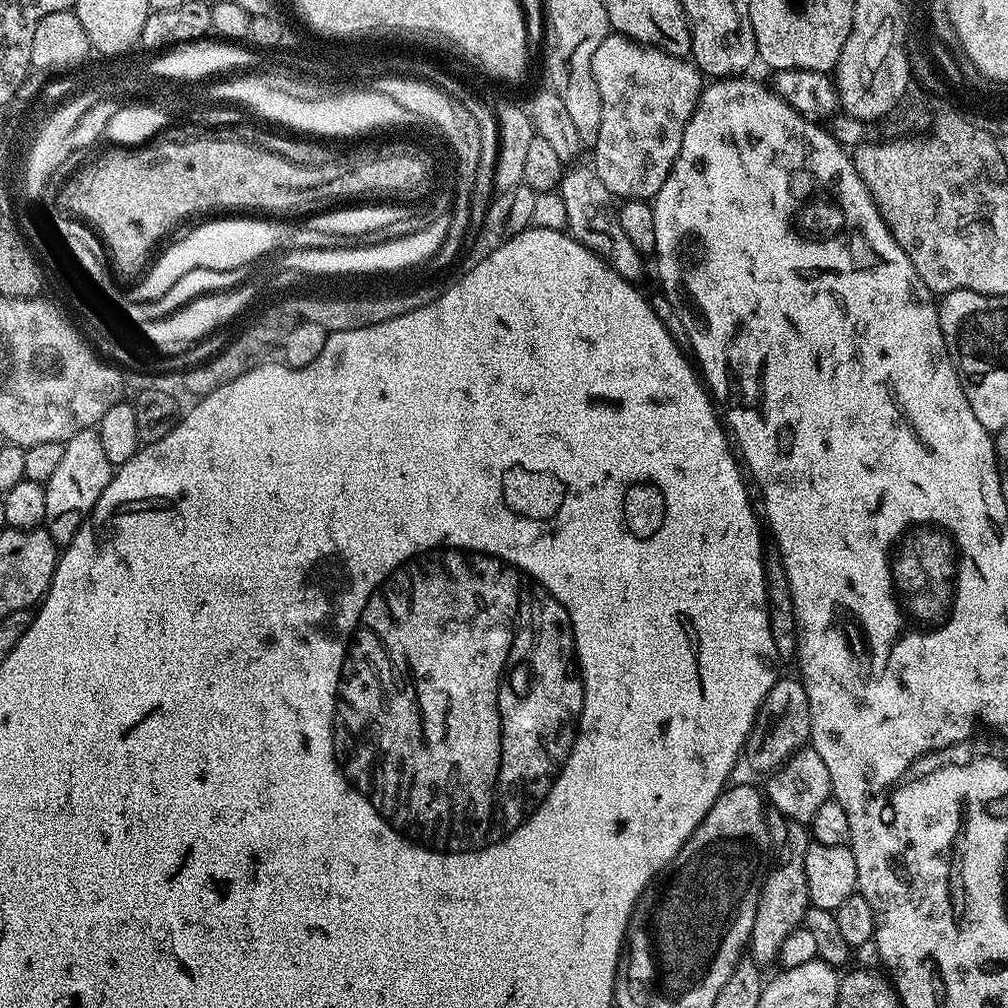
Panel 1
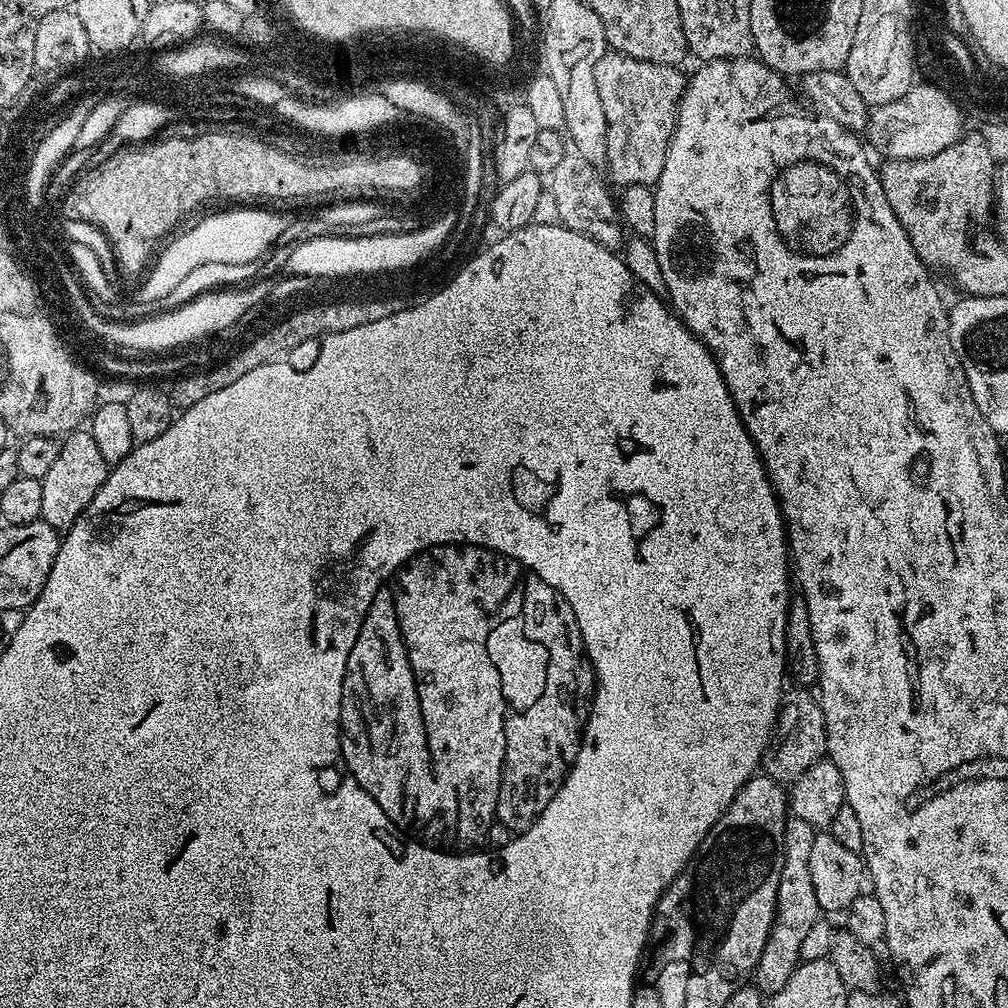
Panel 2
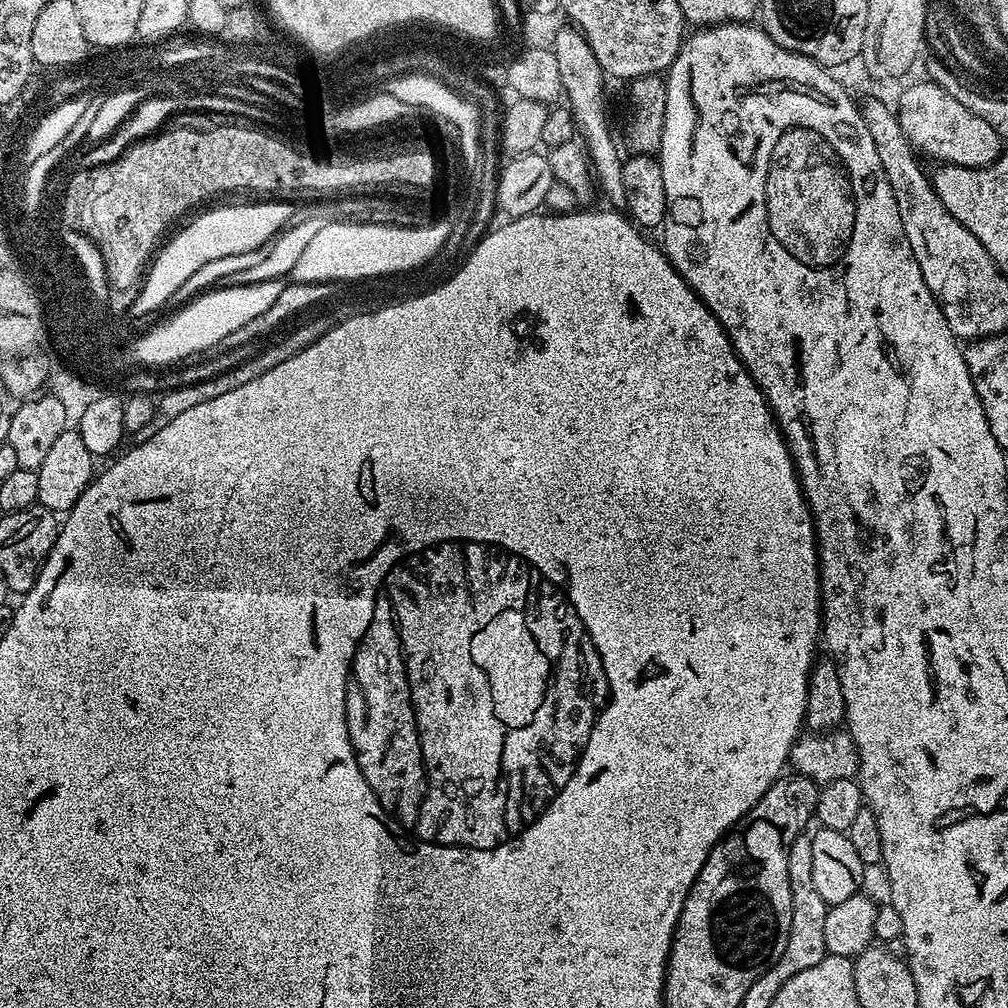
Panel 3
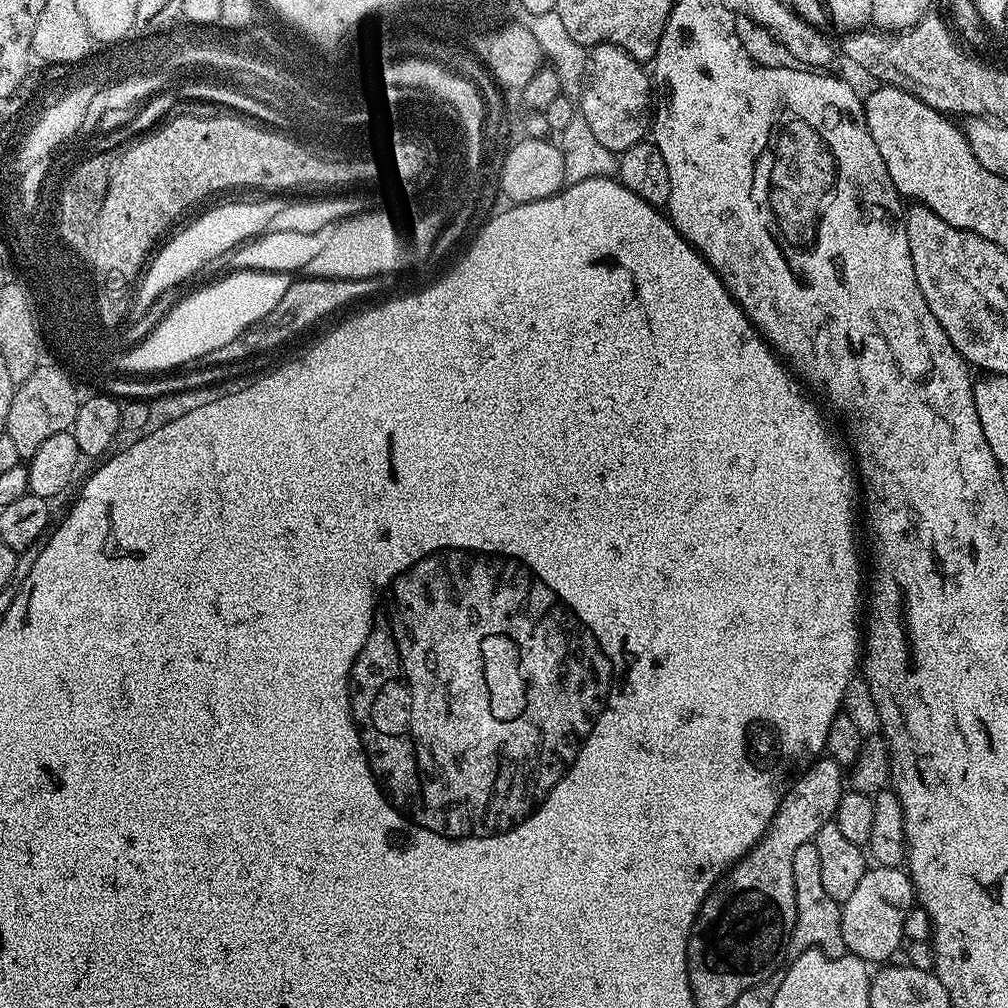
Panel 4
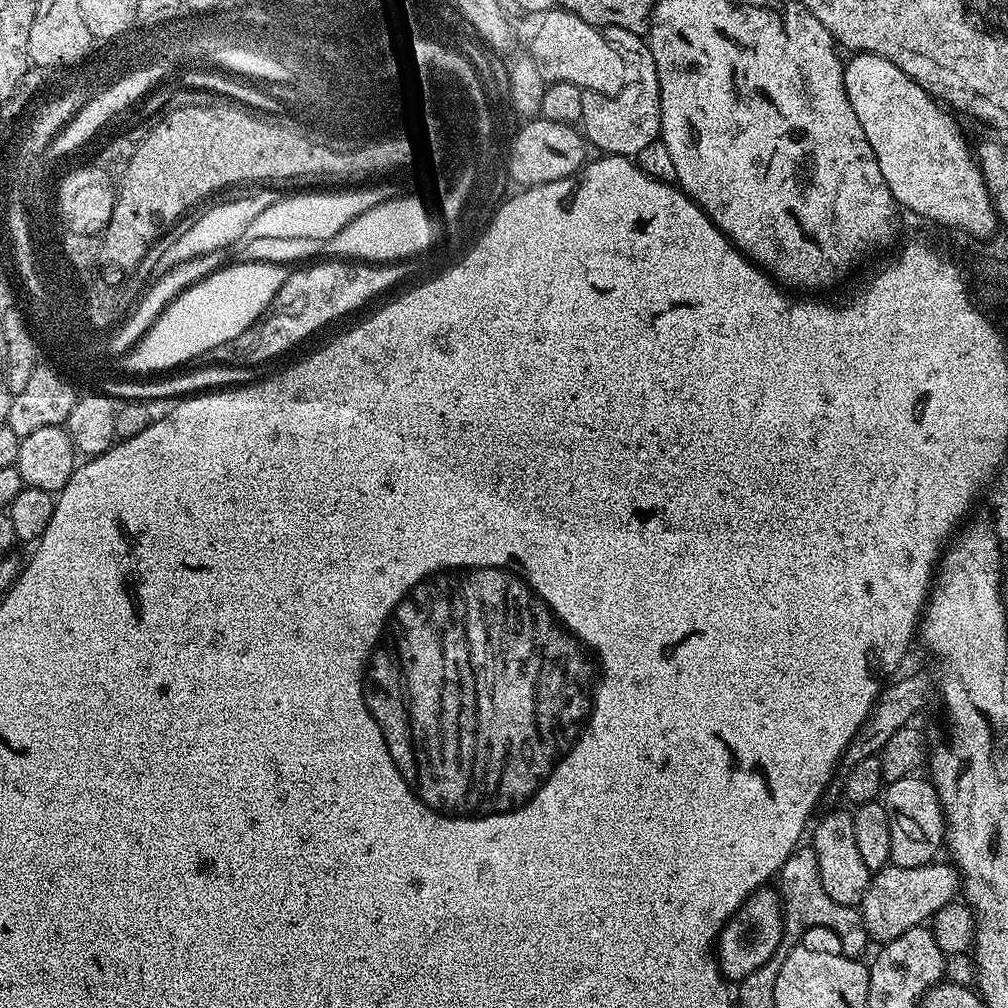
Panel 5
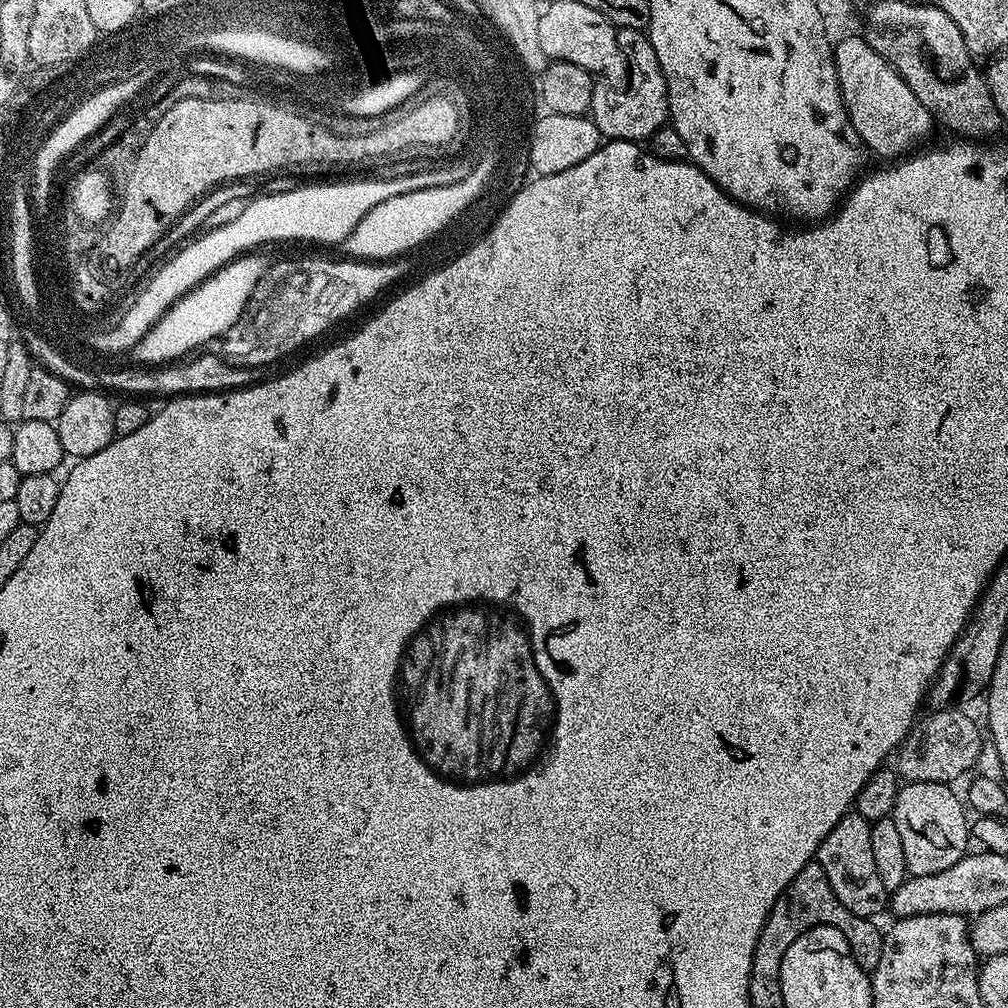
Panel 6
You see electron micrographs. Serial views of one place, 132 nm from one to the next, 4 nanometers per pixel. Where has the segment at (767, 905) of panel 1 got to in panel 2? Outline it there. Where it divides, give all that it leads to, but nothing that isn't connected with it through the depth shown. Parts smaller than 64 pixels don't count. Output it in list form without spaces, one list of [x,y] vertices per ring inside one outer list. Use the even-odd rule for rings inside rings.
[[[789,815],[784,822],[784,861],[782,878],[778,878],[776,913],[754,973],[754,983],[765,997],[773,996],[786,986],[790,974],[794,974],[796,965],[801,963],[800,951],[806,933],[822,919],[818,898],[814,898],[814,881],[810,878],[810,849],[816,834],[817,829],[812,828],[810,822],[802,822],[797,816]]]

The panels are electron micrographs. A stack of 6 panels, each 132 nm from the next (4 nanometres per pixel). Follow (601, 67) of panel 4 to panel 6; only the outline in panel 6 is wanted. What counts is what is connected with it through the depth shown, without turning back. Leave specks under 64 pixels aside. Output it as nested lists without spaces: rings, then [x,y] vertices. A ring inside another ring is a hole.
[[[617,28],[616,37],[618,46],[628,61],[626,86],[616,87],[604,82],[597,83],[592,89],[590,119],[598,126],[601,137],[608,140],[644,142],[669,123],[666,78],[662,74],[658,54],[654,54],[654,46],[641,29]]]

